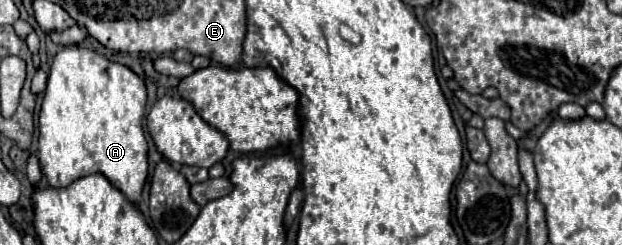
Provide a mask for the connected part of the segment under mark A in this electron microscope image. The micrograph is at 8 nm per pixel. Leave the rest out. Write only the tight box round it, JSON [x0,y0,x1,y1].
[39,45,147,201]

